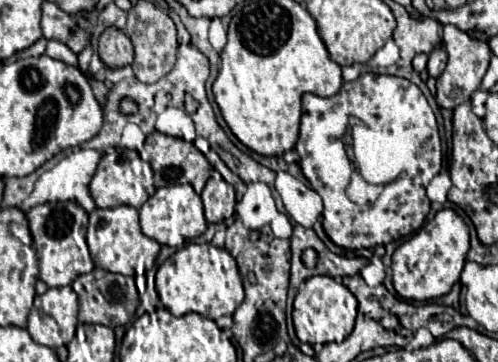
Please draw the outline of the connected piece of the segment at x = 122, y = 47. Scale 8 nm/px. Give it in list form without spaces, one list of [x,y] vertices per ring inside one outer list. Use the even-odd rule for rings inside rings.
[[[110,26],[100,34],[98,54],[102,62],[110,68],[126,66],[126,64],[132,64],[134,60],[134,48],[132,48],[130,38],[116,26]]]

